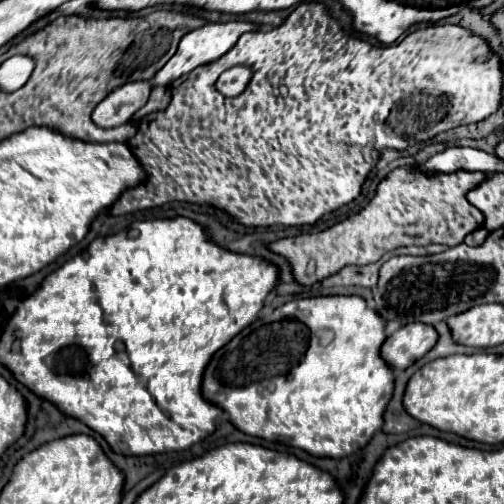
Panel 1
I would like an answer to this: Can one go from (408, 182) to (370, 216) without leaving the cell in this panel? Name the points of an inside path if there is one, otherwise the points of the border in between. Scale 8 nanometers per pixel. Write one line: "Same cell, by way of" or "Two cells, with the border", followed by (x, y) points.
Same cell, by way of (385, 196)

